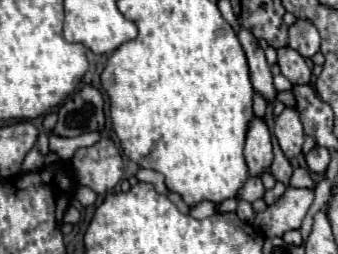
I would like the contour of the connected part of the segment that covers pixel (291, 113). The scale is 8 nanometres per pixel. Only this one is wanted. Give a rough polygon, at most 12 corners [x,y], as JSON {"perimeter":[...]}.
{"perimeter":[[294,107],[276,117],[274,135],[286,157],[302,151],[304,129]]}

